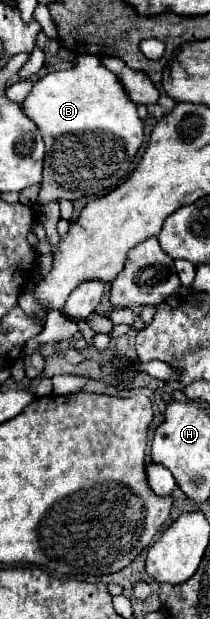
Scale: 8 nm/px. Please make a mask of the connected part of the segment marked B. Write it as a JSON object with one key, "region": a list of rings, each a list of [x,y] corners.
{"region":[[[79,55],[77,65],[69,69],[49,71],[41,77],[29,95],[23,101],[23,113],[39,127],[43,143],[45,143],[45,165],[43,165],[43,181],[39,203],[51,203],[61,199],[81,199],[81,197],[99,197],[105,195],[117,181],[123,181],[131,169],[133,157],[141,147],[145,133],[143,123],[137,117],[137,109],[133,101],[129,101],[125,89],[119,85],[119,79],[105,69],[99,57],[93,55]]]}

